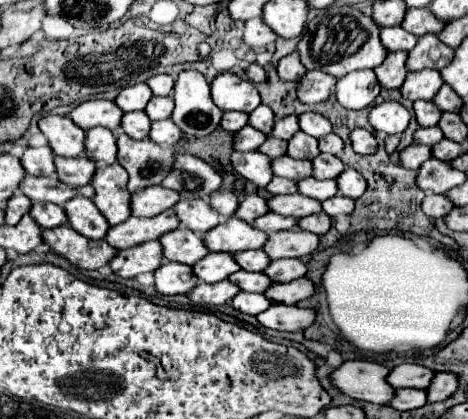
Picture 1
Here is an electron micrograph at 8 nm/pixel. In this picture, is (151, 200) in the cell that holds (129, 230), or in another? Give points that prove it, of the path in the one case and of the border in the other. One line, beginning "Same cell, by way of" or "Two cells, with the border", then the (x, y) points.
Two cells, with the border (131, 216), (150, 218), (153, 216), (158, 216), (159, 214), (161, 214), (161, 212), (165, 212), (165, 210), (173, 209)

